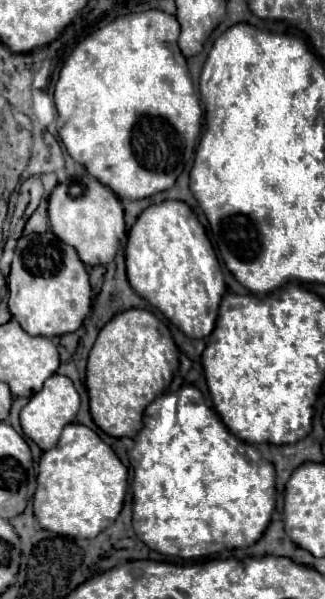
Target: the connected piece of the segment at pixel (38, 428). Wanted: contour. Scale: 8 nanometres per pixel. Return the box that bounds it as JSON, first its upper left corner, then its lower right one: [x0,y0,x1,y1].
[21,374,79,450]

